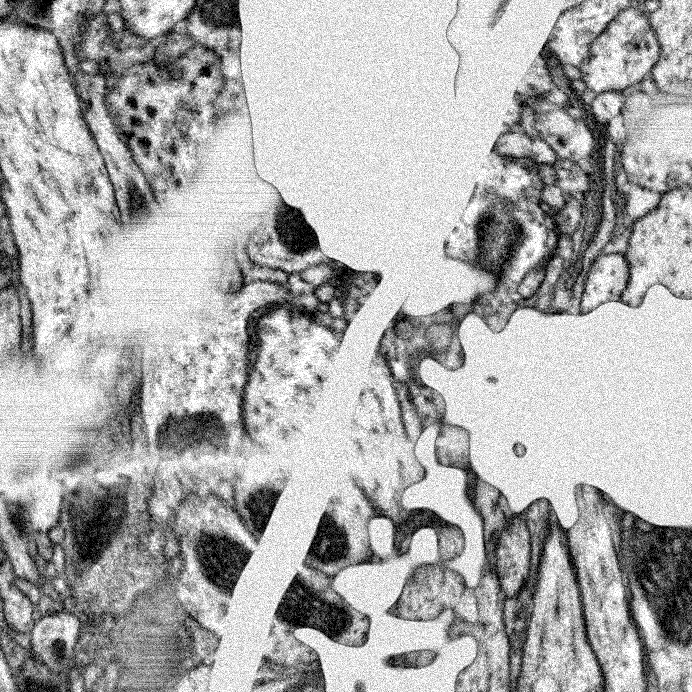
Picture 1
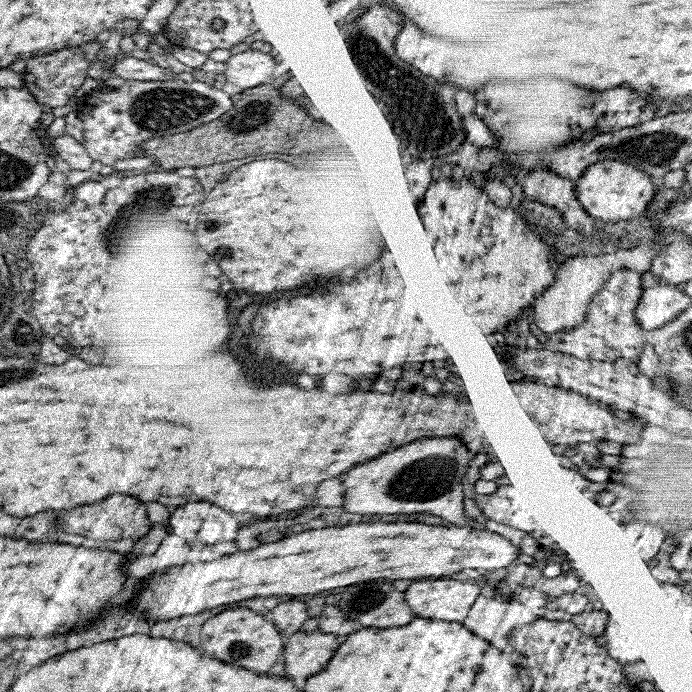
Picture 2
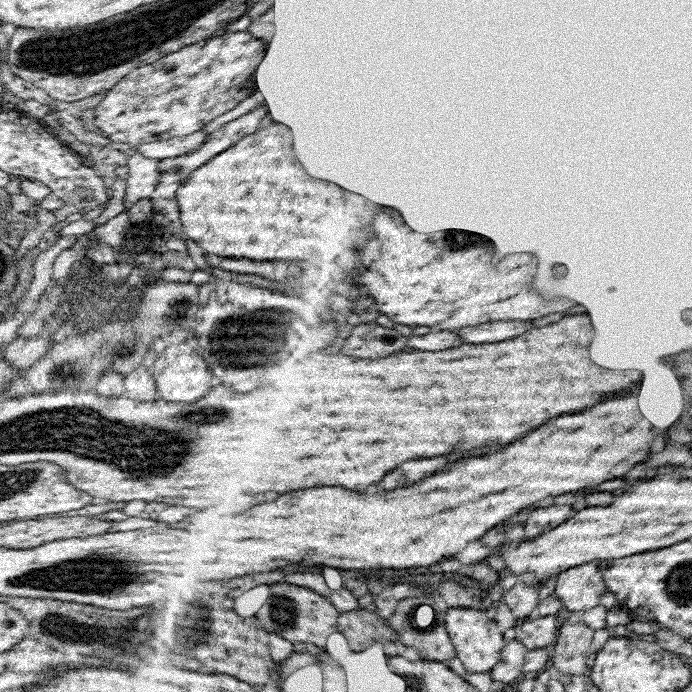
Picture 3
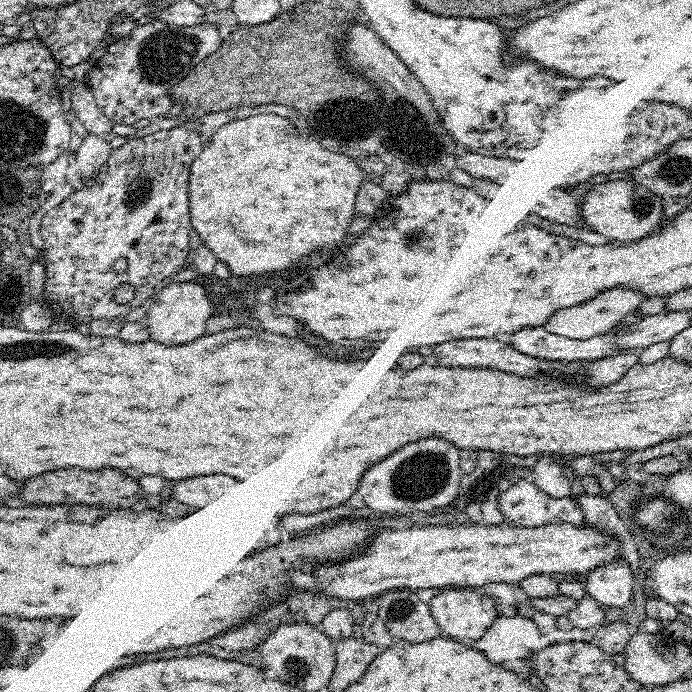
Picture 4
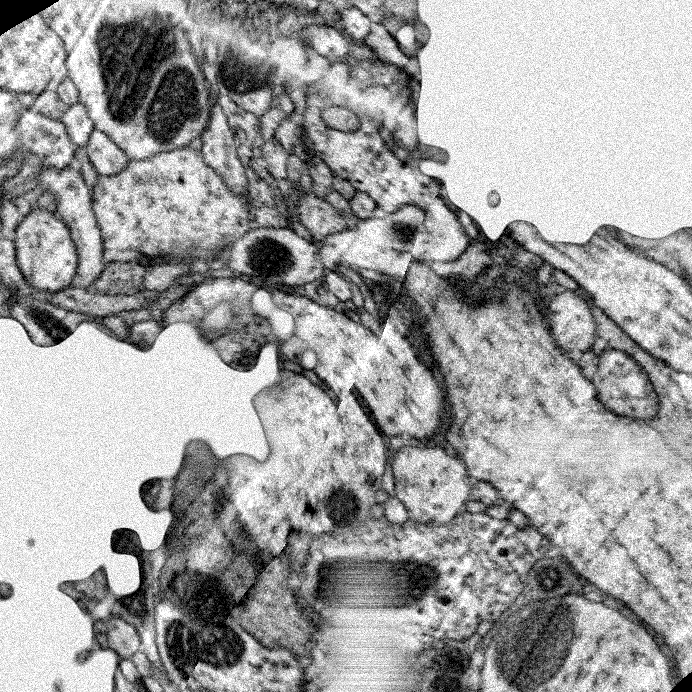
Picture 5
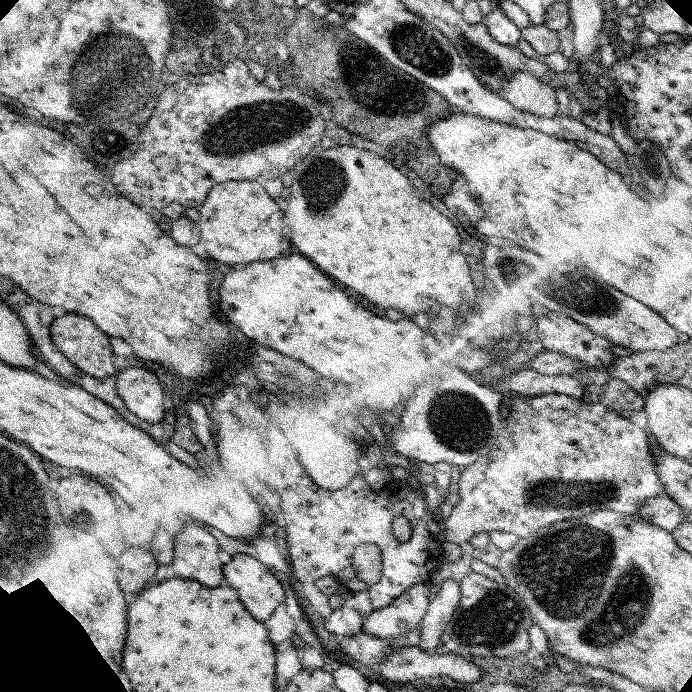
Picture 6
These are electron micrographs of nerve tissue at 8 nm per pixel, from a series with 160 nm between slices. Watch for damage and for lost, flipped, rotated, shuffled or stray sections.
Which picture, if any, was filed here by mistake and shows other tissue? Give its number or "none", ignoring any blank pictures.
none

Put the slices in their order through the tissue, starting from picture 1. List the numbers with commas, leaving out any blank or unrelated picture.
1, 6, 5, 2, 4, 3

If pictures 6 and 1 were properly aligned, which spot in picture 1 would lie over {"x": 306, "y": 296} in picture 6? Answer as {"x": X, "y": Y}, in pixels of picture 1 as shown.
{"x": 280, "y": 396}

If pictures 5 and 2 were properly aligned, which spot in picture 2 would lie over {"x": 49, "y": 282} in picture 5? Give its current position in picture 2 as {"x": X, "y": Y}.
{"x": 605, "y": 176}

